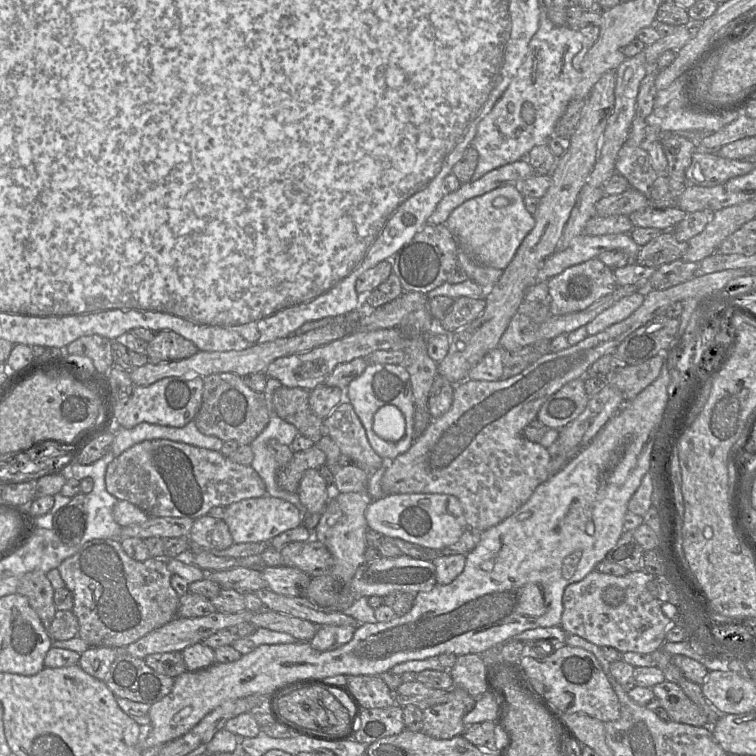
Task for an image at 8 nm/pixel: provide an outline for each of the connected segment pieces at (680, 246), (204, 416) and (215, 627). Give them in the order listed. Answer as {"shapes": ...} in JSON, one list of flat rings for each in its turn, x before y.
{"shapes":[[[661,231,657,237,641,246,636,262,644,266,658,267,681,259,687,247,687,242,678,241,672,231]],[[216,373,203,378,202,402,194,422,198,430,225,441,250,445,263,432,270,420,264,392,249,388,242,377,234,373]],[[243,610,237,613,223,613,215,611,207,616,195,618,175,617,167,624,159,627,137,641,125,647,126,653,144,659,146,656,154,653,165,653,179,651,182,652,186,647,192,646,196,643,202,643,203,640,210,637,225,628,235,626,241,623,248,623,252,620,254,612]]]}

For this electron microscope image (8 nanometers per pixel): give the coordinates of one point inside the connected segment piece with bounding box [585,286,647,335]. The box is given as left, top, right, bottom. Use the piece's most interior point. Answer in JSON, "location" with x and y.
{"location":[623,308]}

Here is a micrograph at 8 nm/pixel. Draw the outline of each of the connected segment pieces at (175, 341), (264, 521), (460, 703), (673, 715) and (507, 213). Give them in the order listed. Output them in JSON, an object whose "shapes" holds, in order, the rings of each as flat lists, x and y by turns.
{"shapes":[[[173,331,157,332,146,348,149,362,152,363,189,358,198,351,195,344]],[[265,495,259,498,244,499,227,508,225,522,229,528,234,544,267,542,302,524,302,511,292,503,280,498]],[[463,688,448,690,448,700,423,711,422,732,435,739,451,739,465,730,463,717,470,712,476,698]],[[664,680,651,689,672,721,697,727,708,726,706,716,677,684]],[[507,185,465,201,451,212,445,224,458,242,458,247,474,261,504,270,523,239,534,228,535,216,526,209,520,189]]]}

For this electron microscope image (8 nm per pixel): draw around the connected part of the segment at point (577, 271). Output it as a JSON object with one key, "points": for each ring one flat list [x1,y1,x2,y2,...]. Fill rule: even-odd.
{"points":[[599,258,573,265,547,281,551,297,550,310,553,315,566,315,582,311,602,297,611,294,617,287,613,269]]}

